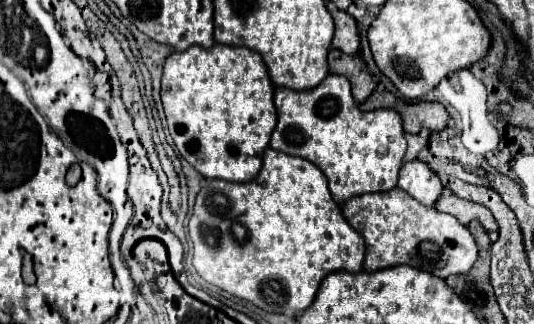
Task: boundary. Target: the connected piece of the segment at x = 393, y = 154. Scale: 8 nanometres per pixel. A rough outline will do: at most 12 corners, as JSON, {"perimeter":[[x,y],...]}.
{"perimeter":[[330,73],[276,87],[270,147],[320,167],[336,203],[396,187],[434,205],[442,183],[402,165],[394,109],[360,111]]}

